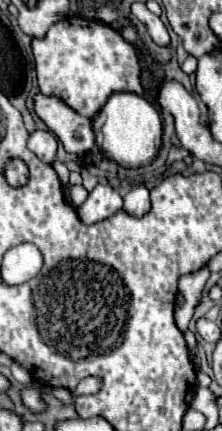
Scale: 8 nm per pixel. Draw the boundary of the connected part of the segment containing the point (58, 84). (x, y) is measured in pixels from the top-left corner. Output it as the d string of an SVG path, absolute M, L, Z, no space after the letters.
M67 16L53 24L43 40L33 40L33 54L41 92L63 100L85 118L93 118L115 92L143 94L141 66L135 48L103 22L83 16Z

